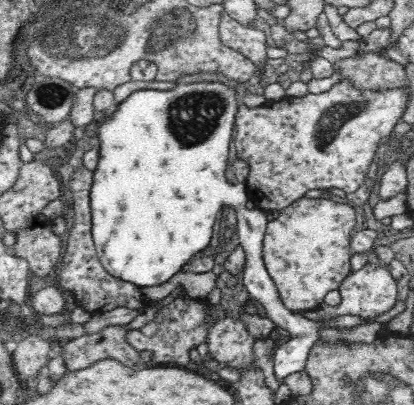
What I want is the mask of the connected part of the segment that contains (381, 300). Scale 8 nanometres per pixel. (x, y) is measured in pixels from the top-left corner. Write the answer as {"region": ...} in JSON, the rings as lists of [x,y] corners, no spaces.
{"region":[[[368,262],[356,271],[351,270],[341,281],[337,290],[342,298],[338,307],[332,310],[324,309],[319,312],[304,313],[303,315],[312,319],[323,318],[324,316],[340,317],[342,315],[353,315],[360,319],[368,319],[388,312],[397,303],[396,281],[385,267],[383,268],[376,263]]]}

